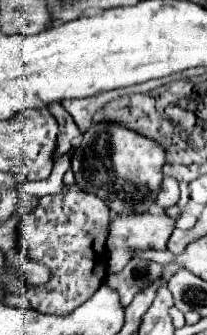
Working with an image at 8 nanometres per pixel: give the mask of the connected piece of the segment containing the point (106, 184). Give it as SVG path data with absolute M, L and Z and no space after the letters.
M109 123L93 125L83 135L81 147L71 157L71 169L79 189L101 197L111 213L149 213L161 191L163 163L165 149L161 149L161 145Z

